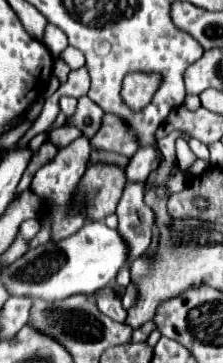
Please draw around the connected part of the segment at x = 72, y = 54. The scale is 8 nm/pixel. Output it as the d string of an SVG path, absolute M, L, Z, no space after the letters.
M67 46L57 58L61 58L71 70L81 68L81 66L85 64L85 56L83 56L83 52L81 52L79 48L73 48L73 46Z

